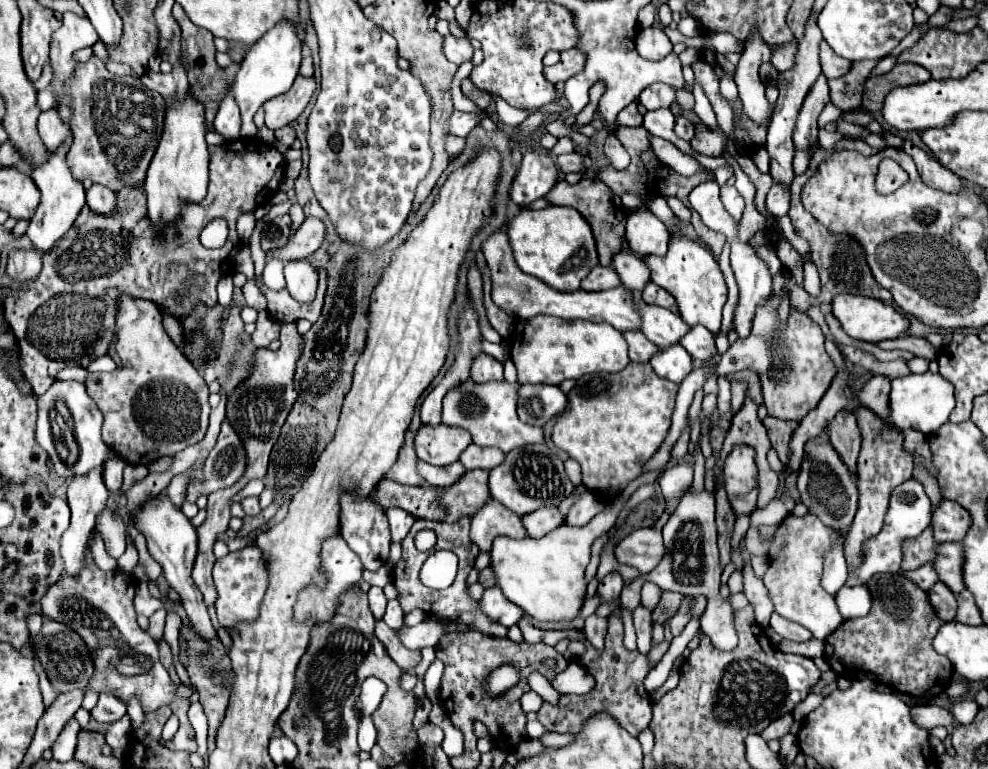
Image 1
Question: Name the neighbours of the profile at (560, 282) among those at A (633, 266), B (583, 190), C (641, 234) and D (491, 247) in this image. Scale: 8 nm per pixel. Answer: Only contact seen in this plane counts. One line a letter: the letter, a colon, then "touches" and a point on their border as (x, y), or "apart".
A: apart
B: touches (587, 222)
C: apart
D: touches (531, 274)

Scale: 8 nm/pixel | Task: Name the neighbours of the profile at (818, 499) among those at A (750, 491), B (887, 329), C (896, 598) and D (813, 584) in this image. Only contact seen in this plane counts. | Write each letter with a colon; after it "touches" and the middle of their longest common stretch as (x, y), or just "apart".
A: apart
B: apart
C: apart
D: touches (823, 521)

